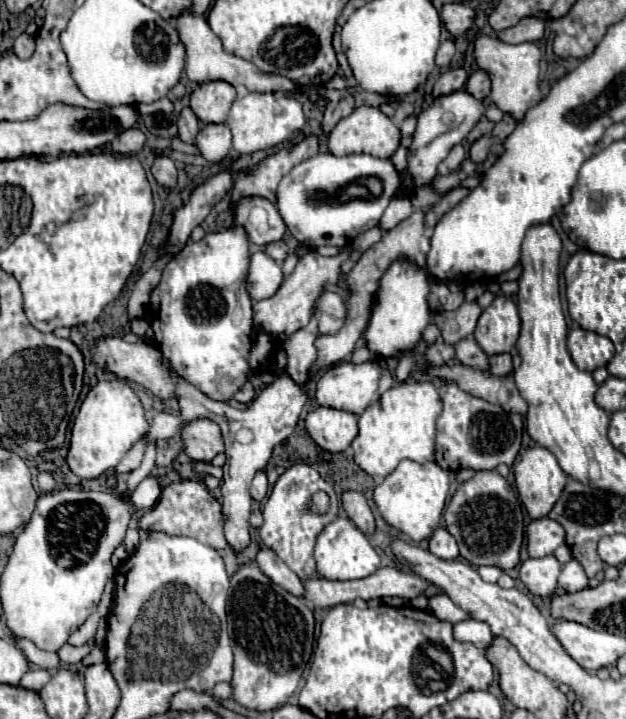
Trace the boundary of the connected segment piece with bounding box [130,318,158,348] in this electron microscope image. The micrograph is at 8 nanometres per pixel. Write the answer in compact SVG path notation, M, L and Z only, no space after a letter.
M136 318L132 321L130 329L132 333L140 336L140 338L142 338L144 342L148 342L148 344L152 344L154 348L158 348L158 346L156 346L156 342L154 342L154 340L152 340L150 336L146 336L145 329L147 329L148 327L149 327L149 323L146 320L141 318Z

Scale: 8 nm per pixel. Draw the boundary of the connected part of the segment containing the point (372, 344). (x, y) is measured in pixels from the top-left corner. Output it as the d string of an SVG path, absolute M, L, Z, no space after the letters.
M396 260L394 264L390 264L390 272L382 276L382 292L378 292L374 316L370 316L370 324L364 330L368 348L374 358L390 358L404 350L414 350L418 346L422 330L430 322L428 290L430 276L426 270L414 268L414 264L406 264L406 260Z

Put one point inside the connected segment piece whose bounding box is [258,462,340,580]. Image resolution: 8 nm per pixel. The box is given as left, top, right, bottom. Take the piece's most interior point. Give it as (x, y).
(289, 529)

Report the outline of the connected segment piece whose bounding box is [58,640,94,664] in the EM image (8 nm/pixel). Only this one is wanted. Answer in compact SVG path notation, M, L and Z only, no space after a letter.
M88 640L88 642L86 642L84 646L80 646L80 648L74 648L74 646L70 646L70 644L64 644L64 646L60 648L58 656L60 656L60 660L66 662L66 664L78 664L84 656L88 656L88 654L92 652L92 648L94 648L94 640Z

